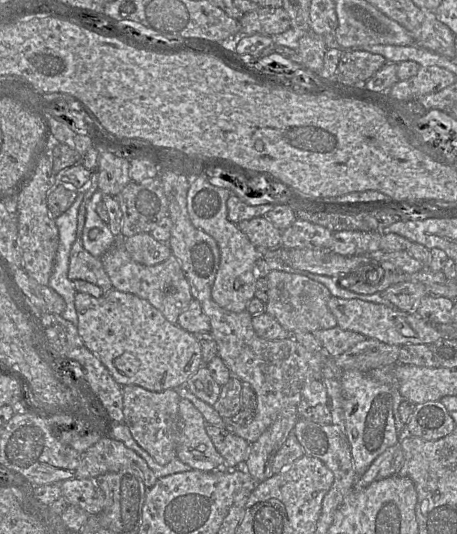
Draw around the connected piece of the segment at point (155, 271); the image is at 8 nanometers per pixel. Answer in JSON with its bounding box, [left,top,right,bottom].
[100,237,193,324]

